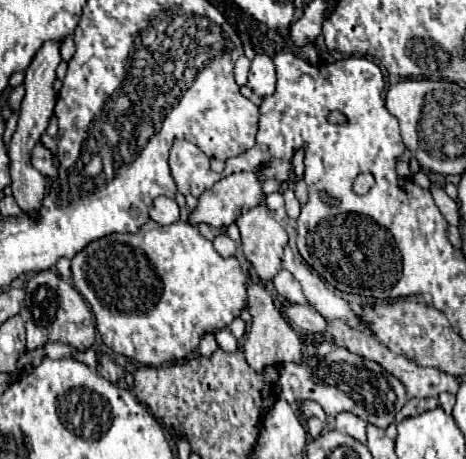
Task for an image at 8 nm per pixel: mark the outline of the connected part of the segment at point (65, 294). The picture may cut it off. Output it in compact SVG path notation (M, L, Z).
M39 271L29 277L25 285L27 297L23 307L23 321L27 327L27 349L39 349L47 343L63 343L77 351L87 351L95 343L95 317L81 293L55 271Z

